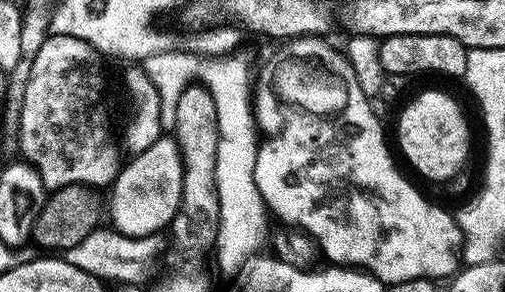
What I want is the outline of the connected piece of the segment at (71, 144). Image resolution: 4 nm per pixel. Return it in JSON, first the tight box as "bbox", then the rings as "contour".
{"bbox":[19,34,185,238],"contour":[[[50,34],[43,41],[39,53],[35,53],[34,65],[31,68],[30,80],[27,81],[19,118],[21,124],[20,158],[30,163],[39,173],[46,192],[57,191],[67,185],[79,184],[100,189],[111,182],[113,192],[109,195],[109,215],[113,218],[111,227],[119,234],[129,238],[147,237],[149,234],[164,232],[173,218],[178,218],[183,197],[185,165],[181,149],[176,138],[162,137],[155,145],[147,145],[143,153],[132,156],[129,164],[119,172],[120,148],[109,141],[107,121],[101,107],[101,79],[95,74],[97,52],[94,47],[71,36]]]}

